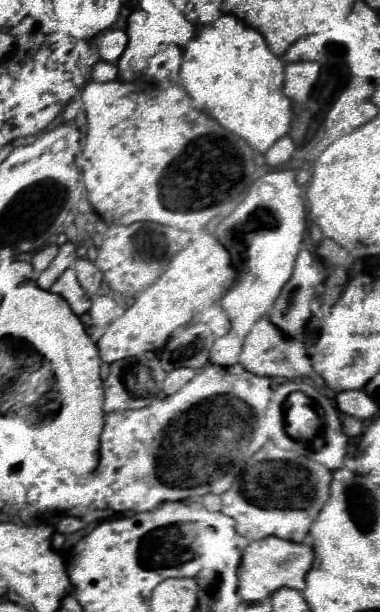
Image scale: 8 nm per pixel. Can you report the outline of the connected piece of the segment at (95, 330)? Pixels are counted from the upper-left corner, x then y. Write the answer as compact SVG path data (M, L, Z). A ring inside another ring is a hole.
M89 312L88 316L84 314L80 317L81 323L84 325L85 332L87 332L87 336L95 342L95 346L97 346L97 340L107 332L107 328L109 328L109 324L111 322L107 322L107 324L91 324L91 320L89 320Z

